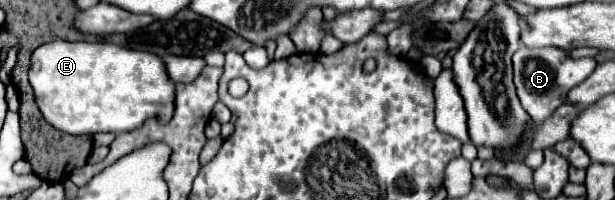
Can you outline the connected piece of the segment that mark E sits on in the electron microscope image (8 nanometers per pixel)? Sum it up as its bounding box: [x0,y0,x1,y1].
[29,40,175,134]

